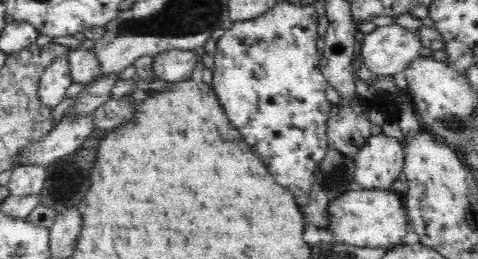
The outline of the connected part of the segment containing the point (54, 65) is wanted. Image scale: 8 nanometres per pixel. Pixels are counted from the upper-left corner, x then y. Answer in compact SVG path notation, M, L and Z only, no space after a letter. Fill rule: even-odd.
M69 55L57 56L41 74L39 94L42 101L49 106L57 106L67 97L67 90L73 82Z

